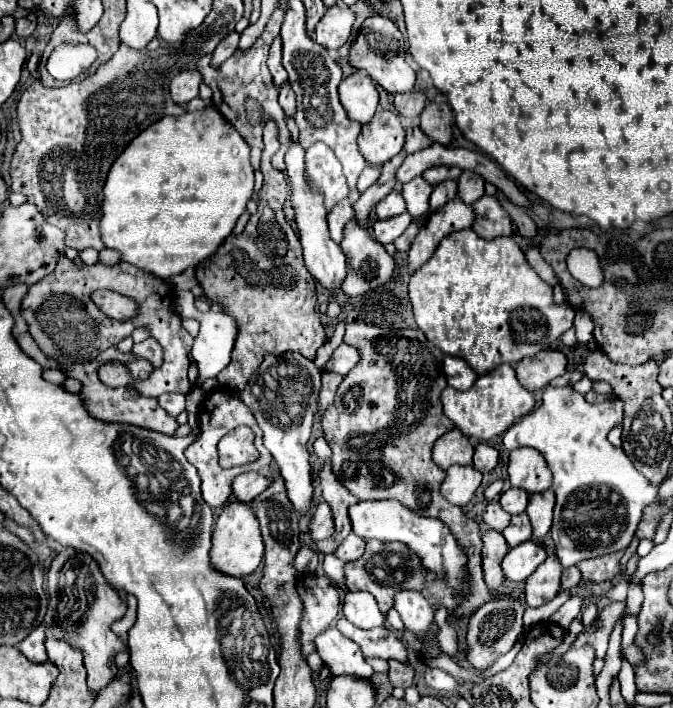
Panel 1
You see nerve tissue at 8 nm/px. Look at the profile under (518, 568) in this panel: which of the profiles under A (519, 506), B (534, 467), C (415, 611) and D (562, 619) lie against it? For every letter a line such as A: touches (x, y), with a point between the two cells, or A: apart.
A: apart
B: apart
C: apart
D: apart

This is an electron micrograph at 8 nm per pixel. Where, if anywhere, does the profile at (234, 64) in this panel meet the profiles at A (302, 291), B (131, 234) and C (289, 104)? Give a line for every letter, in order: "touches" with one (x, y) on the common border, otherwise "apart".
A: touches (275, 167)
B: touches (232, 125)
C: touches (279, 103)

